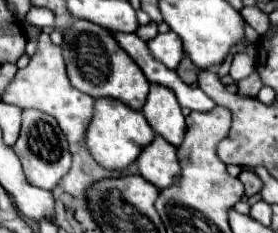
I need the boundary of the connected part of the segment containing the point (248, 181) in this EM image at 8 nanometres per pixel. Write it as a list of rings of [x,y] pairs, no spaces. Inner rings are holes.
[[[242,169],[242,173],[238,175],[238,179],[244,183],[244,189],[246,189],[246,195],[254,195],[262,189],[262,179],[252,171],[252,169]]]

